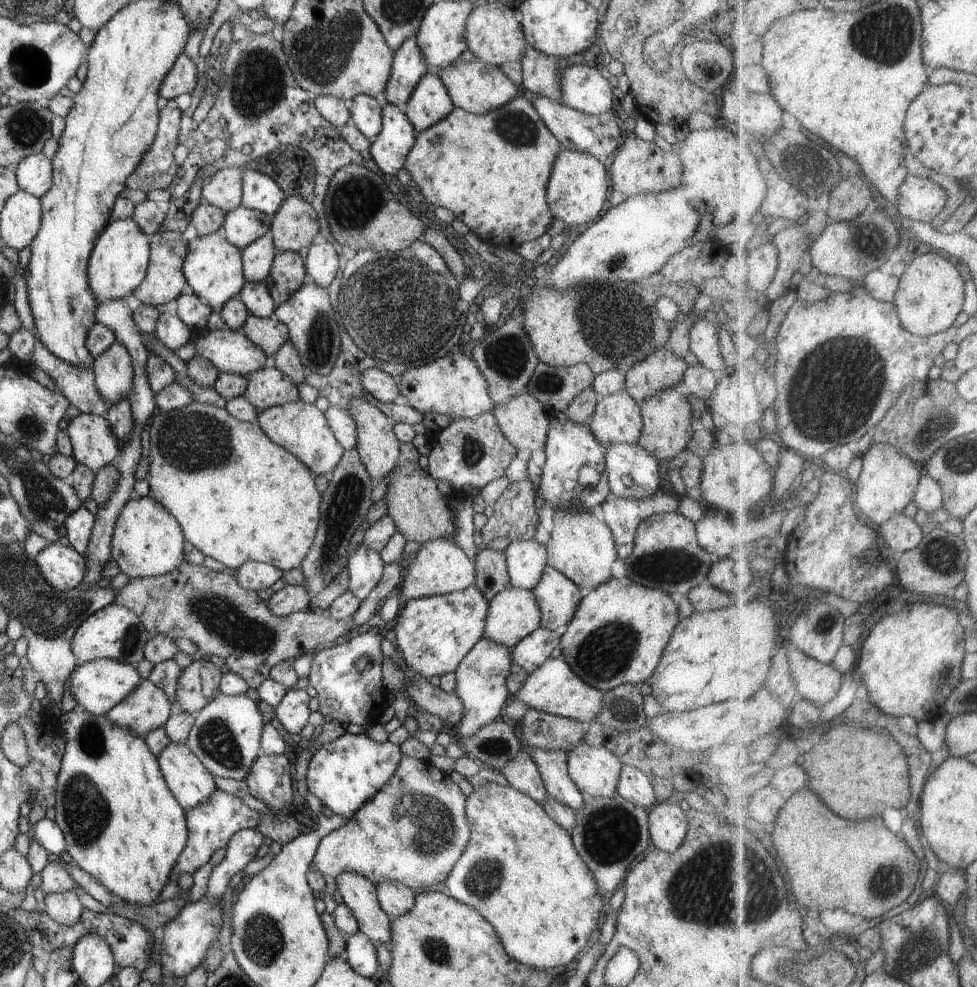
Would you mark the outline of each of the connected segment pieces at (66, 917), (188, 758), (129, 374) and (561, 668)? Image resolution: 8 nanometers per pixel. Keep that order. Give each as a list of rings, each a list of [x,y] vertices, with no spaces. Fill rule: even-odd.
[[[74,891],[60,895],[46,895],[44,903],[45,914],[64,927],[77,924],[79,917],[85,910]]]
[[[171,742],[157,762],[167,788],[185,812],[209,802],[217,792],[212,774],[184,743]]]
[[[118,340],[93,361],[94,385],[109,408],[129,396],[134,379],[132,364],[124,342]]]
[[[550,658],[527,676],[523,686],[512,699],[518,699],[529,709],[573,719],[584,724],[592,724],[602,709],[603,694],[600,690],[588,686],[580,680],[563,658]]]

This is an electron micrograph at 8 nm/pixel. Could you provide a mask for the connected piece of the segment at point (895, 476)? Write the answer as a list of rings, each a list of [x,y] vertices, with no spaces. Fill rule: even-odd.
[[[873,444],[863,458],[863,472],[857,483],[857,502],[861,513],[866,514],[869,521],[881,528],[906,512],[912,502],[916,502],[925,468],[904,455],[898,447],[888,444]]]

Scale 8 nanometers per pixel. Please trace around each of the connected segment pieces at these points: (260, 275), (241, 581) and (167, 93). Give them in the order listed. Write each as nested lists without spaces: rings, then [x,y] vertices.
[[[270,231],[241,250],[243,275],[248,282],[263,282],[272,268],[277,250]]]
[[[249,561],[240,566],[237,572],[238,574],[234,575],[237,584],[245,590],[256,593],[271,588],[284,576],[284,572],[280,568],[259,561]]]
[[[180,54],[172,70],[164,77],[159,88],[159,95],[170,100],[186,93],[192,93],[196,88],[199,68],[200,66],[194,64],[186,54]]]

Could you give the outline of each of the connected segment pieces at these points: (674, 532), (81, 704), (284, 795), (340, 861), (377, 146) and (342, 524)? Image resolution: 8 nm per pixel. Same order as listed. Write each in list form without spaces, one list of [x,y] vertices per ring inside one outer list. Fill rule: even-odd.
[[[676,511],[660,512],[640,522],[632,553],[624,564],[627,578],[635,584],[662,590],[677,598],[705,584],[710,568],[718,560],[717,555],[709,554],[697,544],[695,524]]]
[[[99,659],[78,665],[72,672],[70,690],[78,708],[94,715],[106,715],[143,682],[136,666],[113,659]]]
[[[259,754],[245,780],[250,794],[268,808],[286,810],[294,800],[290,760],[284,754]]]
[[[402,755],[396,773],[390,778],[389,782],[386,782],[383,788],[380,788],[380,791],[374,794],[373,798],[369,799],[368,803],[364,804],[364,807],[360,808],[358,811],[359,815],[347,821],[343,826],[332,830],[320,840],[313,859],[314,866],[318,869],[317,872],[323,876],[332,876],[334,878],[338,877],[344,871],[362,874],[365,878],[370,879],[375,886],[383,881],[397,881],[399,884],[416,892],[416,894],[425,890],[439,889],[450,875],[458,858],[464,853],[465,847],[468,845],[470,839],[471,831],[465,814],[466,802],[467,797],[464,796],[460,788],[451,780],[448,773],[435,768],[429,761],[416,760]]]
[[[387,102],[381,109],[382,130],[372,142],[370,154],[384,174],[394,176],[404,168],[417,132],[398,106]]]
[[[355,449],[344,452],[340,463],[329,475],[328,488],[321,494],[320,517],[313,546],[299,567],[306,580],[304,587],[310,599],[326,589],[332,580],[345,569],[343,560],[348,556],[348,545],[355,532],[365,522],[372,507],[372,478]]]

